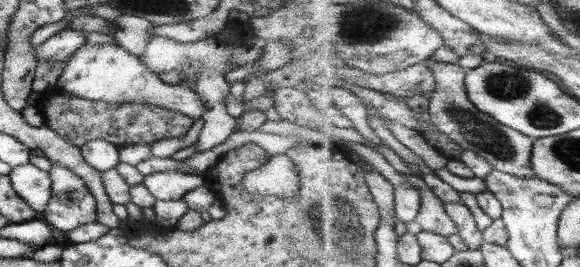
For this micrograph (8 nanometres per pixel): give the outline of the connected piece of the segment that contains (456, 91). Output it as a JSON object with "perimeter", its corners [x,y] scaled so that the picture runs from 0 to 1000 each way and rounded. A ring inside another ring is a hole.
{"perimeter":[[[736,221],[733,232],[750,285],[753,326],[741,371],[741,438],[753,479],[772,502],[798,558],[817,566],[840,596],[853,633],[888,659],[924,659],[917,625],[917,566],[924,524],[900,494],[864,464],[845,427],[821,404],[803,341],[803,258],[791,240],[766,240]]]}

